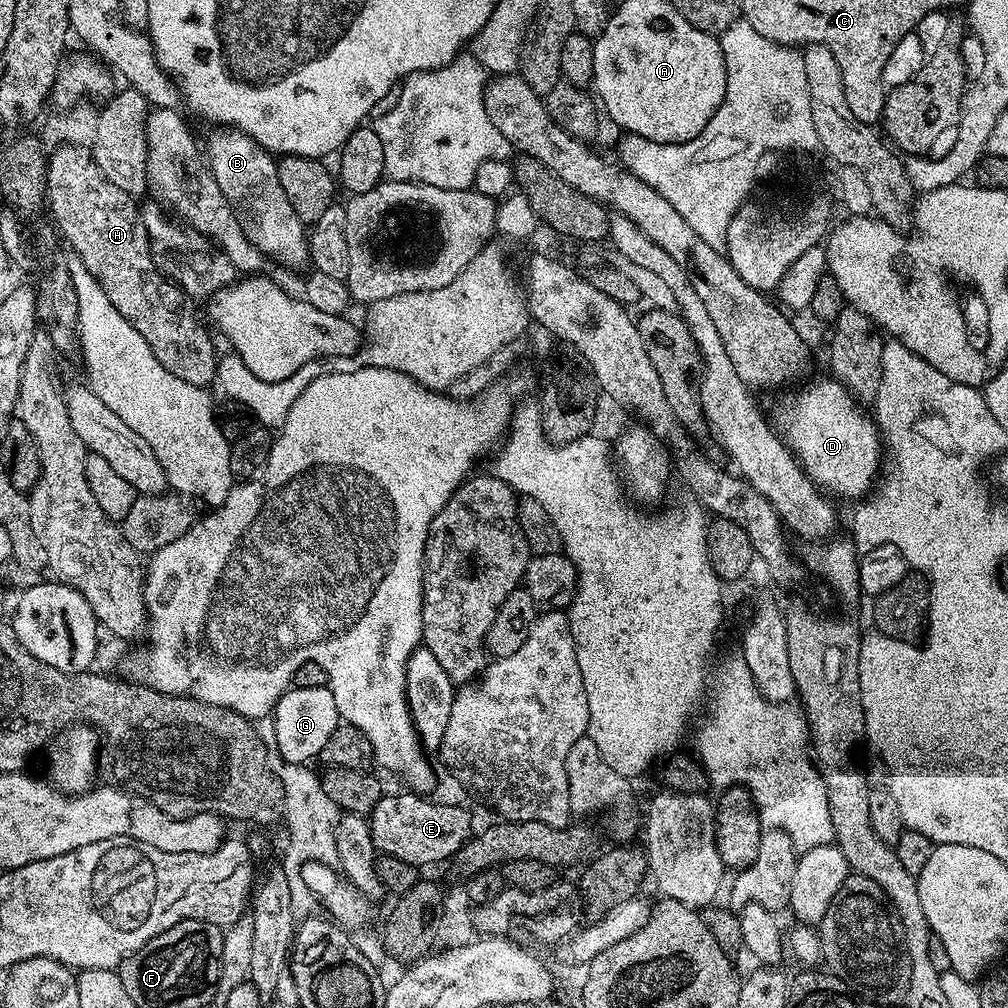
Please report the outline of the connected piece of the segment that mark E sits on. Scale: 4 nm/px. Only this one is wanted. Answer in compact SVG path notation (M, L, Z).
M411 790L399 791L393 796L381 795L380 801L373 806L370 813L368 825L372 831L372 841L377 853L402 858L402 862L410 862L417 866L436 864L439 860L451 861L460 851L460 847L467 844L473 835L471 814L456 804L435 804L432 798L425 798Z

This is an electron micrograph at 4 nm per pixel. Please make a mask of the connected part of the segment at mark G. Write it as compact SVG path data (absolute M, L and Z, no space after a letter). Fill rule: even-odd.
M293 688L283 692L270 717L280 757L286 762L308 764L319 757L322 746L340 723L334 694L327 688Z

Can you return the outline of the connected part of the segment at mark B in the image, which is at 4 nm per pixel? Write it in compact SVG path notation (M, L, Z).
M220 130L206 148L206 160L210 174L225 190L232 188L231 195L243 206L251 206L258 215L257 229L250 233L252 243L264 253L265 257L277 260L288 268L300 268L309 263L309 233L305 221L290 206L282 182L278 182L277 157L267 152L258 142L251 140L244 132Z

